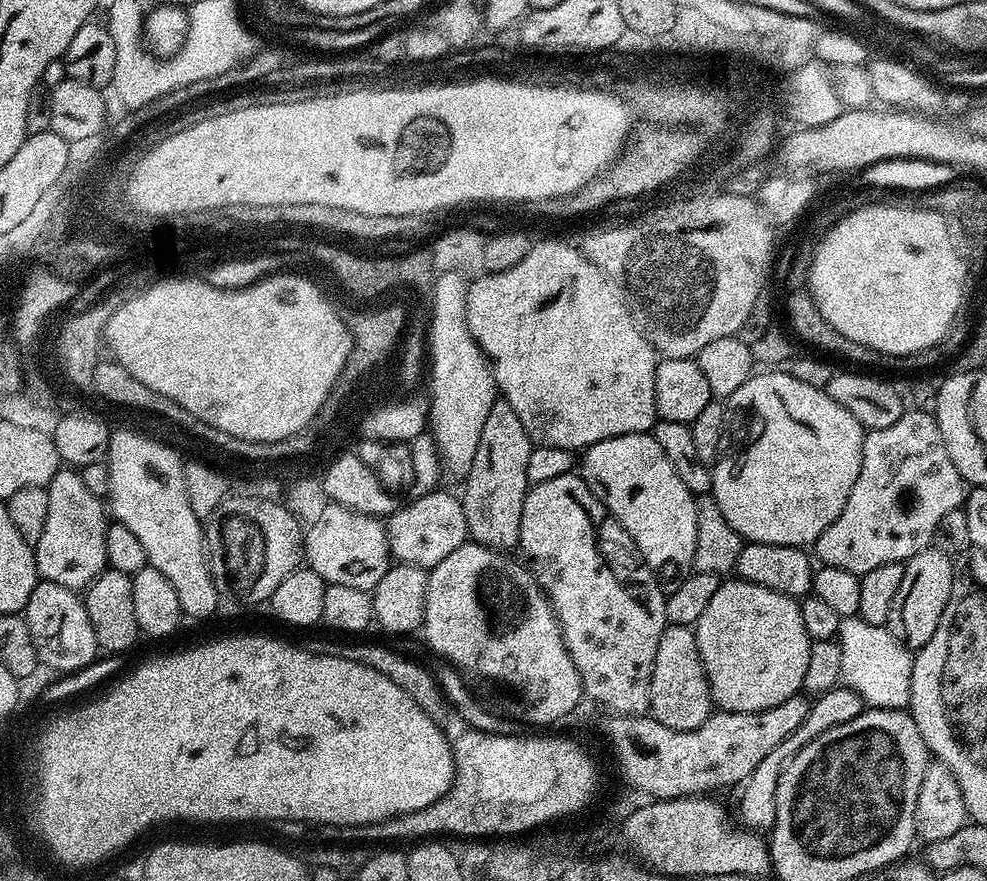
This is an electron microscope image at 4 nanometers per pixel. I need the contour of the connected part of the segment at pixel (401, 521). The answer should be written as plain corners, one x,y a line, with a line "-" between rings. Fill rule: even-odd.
440,491
417,495
417,500
412,500
401,508
399,505
387,517
388,550
393,561
431,570
438,562
442,562
442,558
446,558
446,554
454,554
454,550
458,550
458,546
469,539
461,497

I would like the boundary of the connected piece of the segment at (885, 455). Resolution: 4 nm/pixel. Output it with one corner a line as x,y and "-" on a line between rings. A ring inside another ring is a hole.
915,410
905,411
904,416
898,418
898,422
894,422
890,426
865,431
862,466
858,470
858,482
854,482
854,490
850,490
850,498
846,498
846,506
842,506
842,514
838,514
838,518
834,518
834,522
830,522
830,526
826,526
826,530
822,530
822,534
816,540
814,545
815,559
823,566
838,566
838,570
850,570
857,574
875,570
876,567
886,566
890,562
904,564
911,556
918,554
923,548
932,544
932,535
938,522
942,522
942,517
945,514
950,514
950,510
961,507
965,500
966,482
961,478
960,471
954,466
954,462
950,458
950,450
946,450
946,442
942,442
942,430
938,430
935,415

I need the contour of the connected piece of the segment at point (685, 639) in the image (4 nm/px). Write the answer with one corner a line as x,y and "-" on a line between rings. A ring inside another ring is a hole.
668,624
658,642
658,654
654,654
654,670
650,678
650,715
662,722
662,726
670,726
670,730
698,730
713,711
710,686
704,673
702,658
698,654
695,631
683,624

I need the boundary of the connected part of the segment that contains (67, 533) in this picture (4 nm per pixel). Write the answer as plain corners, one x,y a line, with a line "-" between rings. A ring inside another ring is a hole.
76,470
56,472
46,487
50,498
50,510
46,513
46,530
42,530
42,538
38,538
34,546
39,579
58,582
58,586
73,590
87,589
108,563
106,530
109,521
106,519
105,505
101,497
90,494
86,482
82,482
80,473

